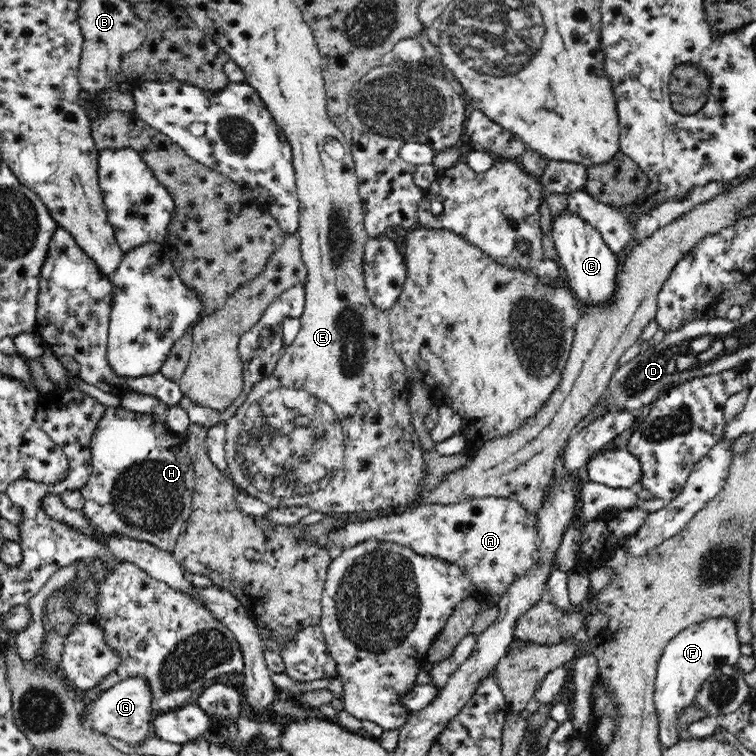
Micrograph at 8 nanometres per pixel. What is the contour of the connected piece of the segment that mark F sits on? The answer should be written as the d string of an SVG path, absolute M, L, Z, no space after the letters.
M728 617L711 618L689 626L672 638L664 647L657 663L655 678L654 703L658 711L660 728L658 730L662 748L675 745L678 739L677 716L686 706L695 704L696 693L711 674L722 665L736 665L740 653L740 640L736 632L736 623Z

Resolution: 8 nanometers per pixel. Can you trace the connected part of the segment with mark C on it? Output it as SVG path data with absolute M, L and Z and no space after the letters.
M567 210L552 221L551 234L559 264L566 270L566 286L576 295L583 309L610 302L612 294L616 292L616 277L620 270L621 255L610 250L600 231L584 222L578 214L572 214Z

